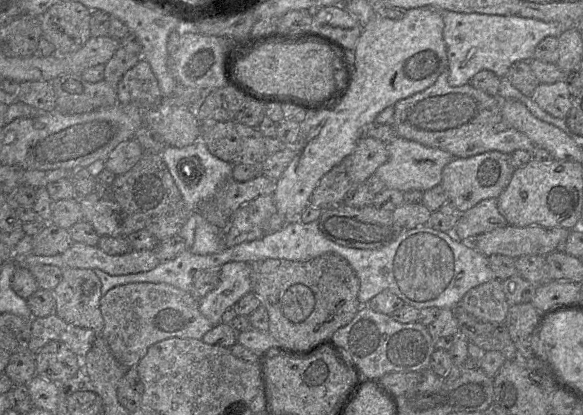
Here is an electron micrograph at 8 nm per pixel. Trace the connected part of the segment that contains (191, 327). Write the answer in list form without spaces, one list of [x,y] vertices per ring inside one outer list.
[[[136,282],[115,286],[100,299],[103,329],[100,333],[107,341],[114,357],[125,368],[136,367],[153,344],[167,338],[202,339],[213,324],[200,312],[199,300],[192,294],[167,283]]]

